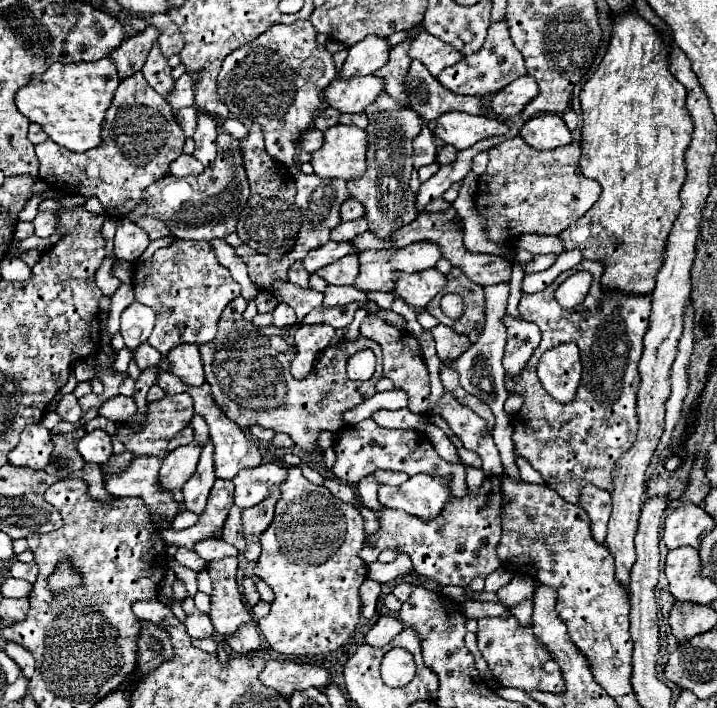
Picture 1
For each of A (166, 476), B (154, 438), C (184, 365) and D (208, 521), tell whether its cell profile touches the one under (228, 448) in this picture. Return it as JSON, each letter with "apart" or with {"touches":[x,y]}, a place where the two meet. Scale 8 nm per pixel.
{"A":{"touches":[205,422]},"B":{"touches":[187,394]},"C":{"touches":[182,381]},"D":{"touches":[223,478]}}

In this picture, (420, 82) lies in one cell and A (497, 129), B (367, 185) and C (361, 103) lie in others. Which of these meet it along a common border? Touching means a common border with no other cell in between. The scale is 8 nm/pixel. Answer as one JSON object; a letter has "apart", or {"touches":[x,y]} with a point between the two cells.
{"A":{"touches":[457,111]},"B":{"touches":[417,113]},"C":"apart"}

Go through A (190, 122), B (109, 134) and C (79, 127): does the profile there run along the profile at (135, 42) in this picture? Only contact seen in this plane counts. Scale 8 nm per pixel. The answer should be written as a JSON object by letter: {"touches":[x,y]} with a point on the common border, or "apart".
{"A":"apart","B":{"touches":[130,75]},"C":{"touches":[115,66]}}

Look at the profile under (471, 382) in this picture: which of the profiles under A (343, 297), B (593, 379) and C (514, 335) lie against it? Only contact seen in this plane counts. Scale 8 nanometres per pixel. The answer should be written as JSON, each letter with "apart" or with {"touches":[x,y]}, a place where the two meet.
{"A":"apart","B":{"touches":[505,384]},"C":{"touches":[505,345]}}

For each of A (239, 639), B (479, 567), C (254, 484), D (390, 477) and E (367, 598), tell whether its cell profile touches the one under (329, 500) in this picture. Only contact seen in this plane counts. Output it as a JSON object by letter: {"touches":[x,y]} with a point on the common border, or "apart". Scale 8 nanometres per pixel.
{"A":{"touches":[257,626]},"B":{"touches":[361,551]},"C":{"touches":[286,478]},"D":"apart","E":{"touches":[360,597]}}

